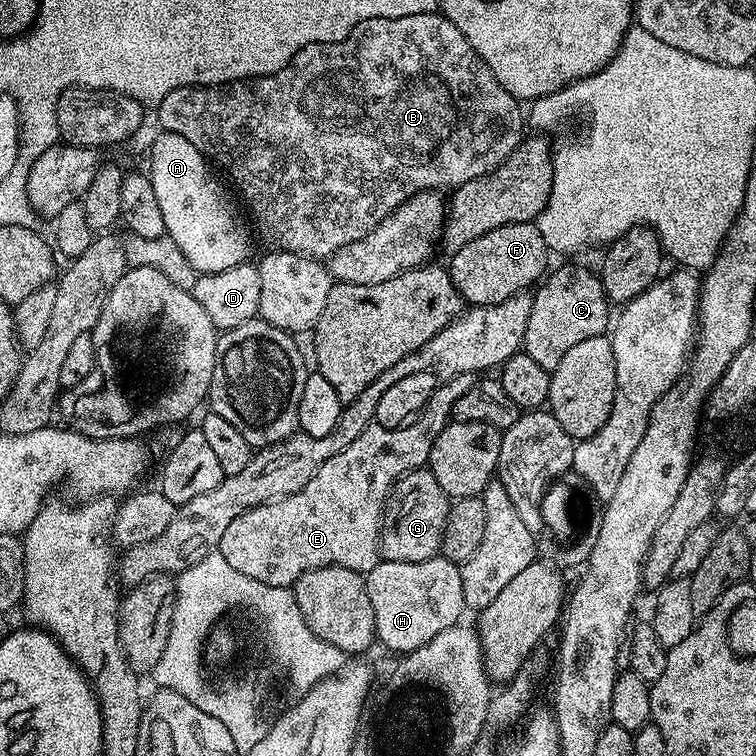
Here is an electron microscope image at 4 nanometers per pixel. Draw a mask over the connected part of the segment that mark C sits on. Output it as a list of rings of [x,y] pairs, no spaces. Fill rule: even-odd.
[[[572,262],[565,264],[568,265],[557,272],[549,271],[535,289],[530,306],[530,322],[526,322],[522,345],[523,352],[530,354],[530,358],[534,358],[538,366],[549,370],[556,368],[565,354],[572,347],[578,346],[578,342],[603,336],[610,328],[610,305],[600,276],[588,268],[575,268]]]

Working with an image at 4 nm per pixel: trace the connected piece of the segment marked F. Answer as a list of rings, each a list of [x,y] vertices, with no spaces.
[[[514,222],[466,242],[462,250],[451,253],[452,264],[447,270],[460,297],[469,305],[479,306],[506,302],[514,294],[528,292],[549,271],[548,259],[550,253],[536,223]]]

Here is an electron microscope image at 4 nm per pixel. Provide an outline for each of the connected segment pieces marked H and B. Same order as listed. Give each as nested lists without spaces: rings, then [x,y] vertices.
[[[443,556],[414,563],[382,560],[365,575],[365,580],[374,609],[377,641],[395,654],[424,646],[442,630],[459,623],[466,610],[460,567]]]
[[[435,11],[427,12],[426,14],[406,14],[406,18],[370,18],[369,20],[363,20],[362,22],[358,22],[358,26],[354,26],[354,30],[345,40],[339,40],[336,44],[311,44],[310,46],[306,46],[301,52],[294,54],[294,58],[290,58],[290,62],[286,66],[282,66],[282,70],[278,70],[274,74],[254,76],[251,80],[236,80],[233,84],[193,86],[170,90],[170,94],[166,94],[166,98],[162,98],[162,102],[155,109],[155,112],[157,118],[160,119],[161,125],[159,127],[163,131],[180,134],[188,142],[192,142],[204,157],[207,157],[217,169],[220,167],[236,183],[237,190],[244,195],[244,200],[248,203],[249,210],[252,211],[252,218],[250,216],[250,220],[254,225],[255,235],[260,235],[260,240],[265,244],[263,246],[265,249],[274,252],[315,256],[317,258],[331,258],[338,249],[350,246],[350,242],[358,242],[362,238],[366,238],[366,234],[370,230],[374,230],[379,226],[395,208],[402,206],[410,197],[417,196],[420,192],[445,190],[444,188],[455,190],[460,184],[470,182],[474,178],[482,178],[486,174],[498,170],[498,166],[502,166],[506,162],[506,158],[510,158],[510,154],[514,154],[514,150],[526,138],[526,131],[524,132],[524,124],[526,128],[526,112],[525,109],[523,112],[520,108],[523,108],[521,101],[513,98],[506,90],[506,86],[502,86],[502,82],[498,82],[498,78],[494,78],[490,66],[486,66],[486,62],[482,62],[482,58],[476,53],[474,46],[470,46],[470,42],[466,42],[466,34],[462,34],[462,30],[458,30],[458,26],[454,26],[454,22],[450,22],[439,11]]]

